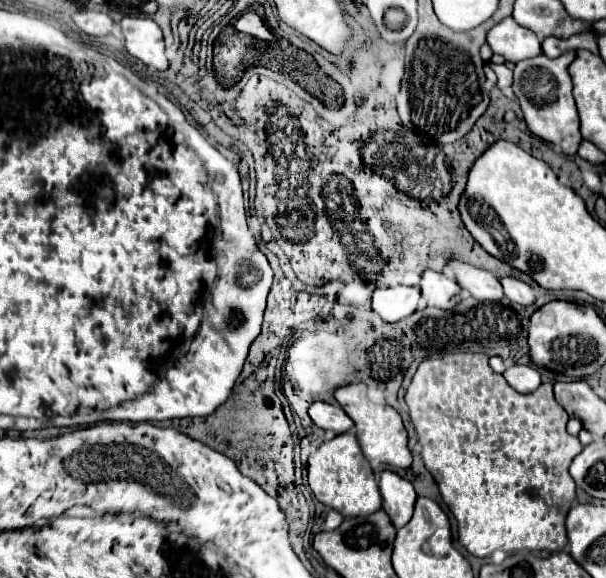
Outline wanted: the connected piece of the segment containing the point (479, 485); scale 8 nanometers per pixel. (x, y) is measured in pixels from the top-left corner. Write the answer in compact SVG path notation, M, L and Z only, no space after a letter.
M453 353L453 355L445 355L441 359L423 361L417 367L417 373L415 373L411 385L407 387L405 403L409 405L409 415L411 415L411 421L415 425L417 435L419 435L423 463L425 463L427 471L433 475L433 479L437 481L445 505L451 509L451 513L455 515L455 519L459 523L459 543L471 555L487 557L497 549L503 549L503 551L521 551L521 549L527 549L527 551L533 551L533 549L561 551L569 541L567 529L565 529L565 517L567 517L567 513L569 513L569 509L573 507L573 501L575 501L575 481L569 475L569 465L571 465L573 457L577 453L581 453L583 447L581 447L577 437L567 433L565 425L567 425L569 417L563 411L563 407L555 401L551 383L543 383L533 393L527 393L527 395L517 393L515 389L509 387L509 383L503 379L503 375L491 371L487 361L489 361L489 357L485 353Z

